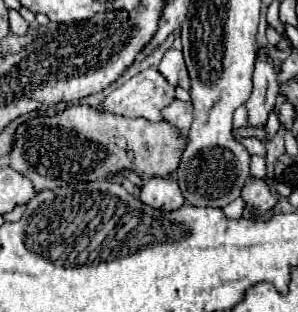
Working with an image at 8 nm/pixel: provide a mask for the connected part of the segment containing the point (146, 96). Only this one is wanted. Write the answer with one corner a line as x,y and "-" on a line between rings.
146,69
114,89
98,107
122,117
144,117
148,121
160,121
160,111
176,99
174,87
156,71

